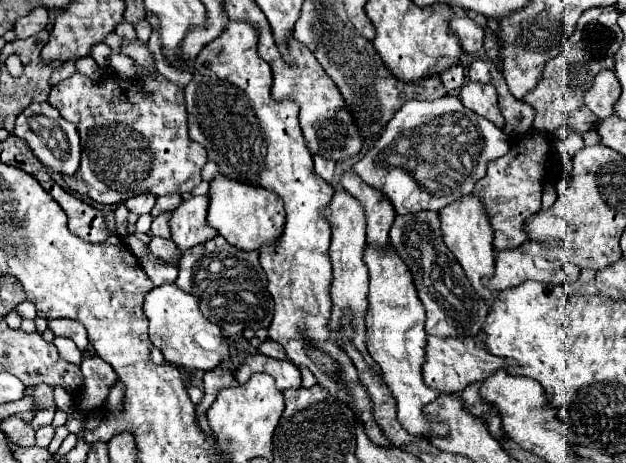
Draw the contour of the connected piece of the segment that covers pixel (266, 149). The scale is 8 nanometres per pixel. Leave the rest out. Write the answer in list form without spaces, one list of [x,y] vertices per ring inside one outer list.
[[[230,21],[224,33],[206,45],[196,57],[194,77],[184,89],[190,137],[204,145],[208,159],[220,167],[222,175],[270,189],[284,201],[284,233],[274,241],[274,245],[270,243],[260,247],[260,265],[268,279],[268,291],[276,303],[274,319],[268,329],[270,339],[278,341],[286,349],[288,359],[296,367],[308,367],[322,387],[356,411],[370,441],[386,447],[390,441],[386,441],[374,421],[372,401],[366,387],[358,381],[344,381],[342,373],[338,379],[326,377],[306,355],[306,341],[302,335],[310,337],[314,347],[332,355],[340,367],[354,367],[352,359],[336,345],[328,327],[332,311],[332,265],[328,259],[330,225],[322,217],[322,209],[332,201],[334,187],[314,171],[312,155],[298,125],[298,103],[286,99],[276,101],[270,95],[272,69],[258,57],[256,33],[258,31],[250,27],[250,23]]]

